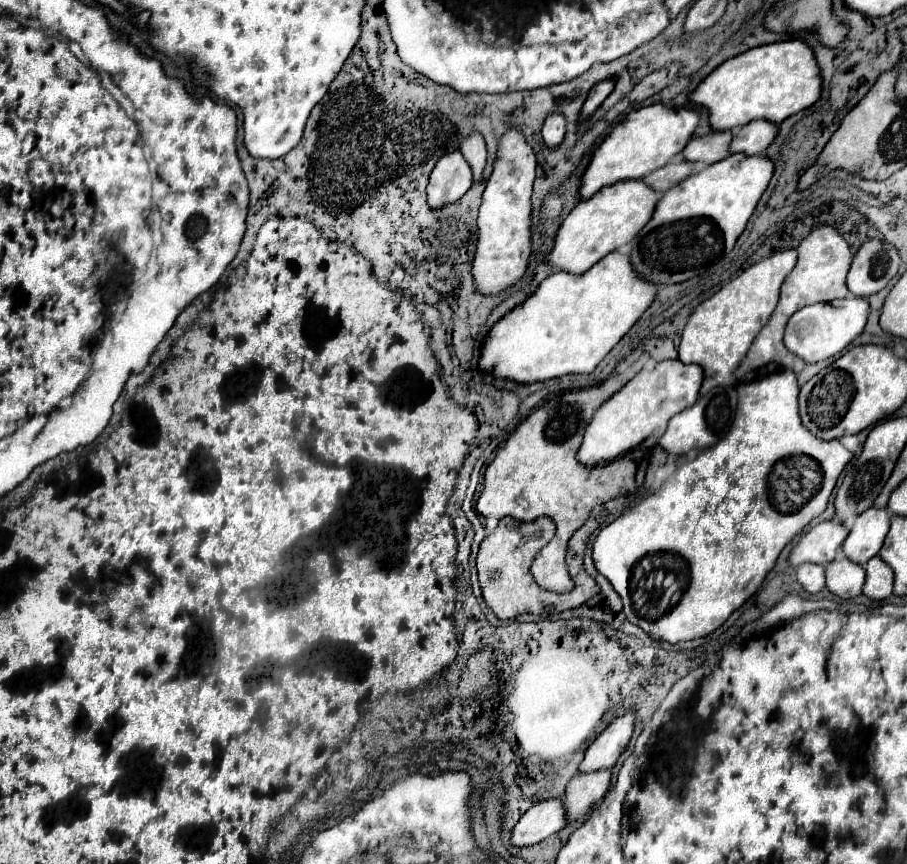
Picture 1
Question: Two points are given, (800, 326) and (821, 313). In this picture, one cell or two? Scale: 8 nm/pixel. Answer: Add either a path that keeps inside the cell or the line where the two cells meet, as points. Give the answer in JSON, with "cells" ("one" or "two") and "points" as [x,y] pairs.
{"cells":"one","points":[[810,321]]}

